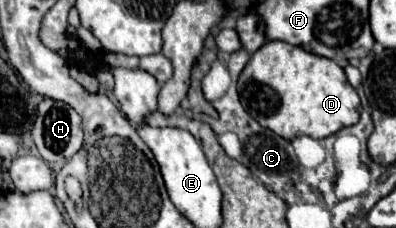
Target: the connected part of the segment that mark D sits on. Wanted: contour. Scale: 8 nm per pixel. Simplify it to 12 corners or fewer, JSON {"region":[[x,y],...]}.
{"region":[[265,42],[241,72],[245,110],[293,140],[359,122],[343,68]]}

